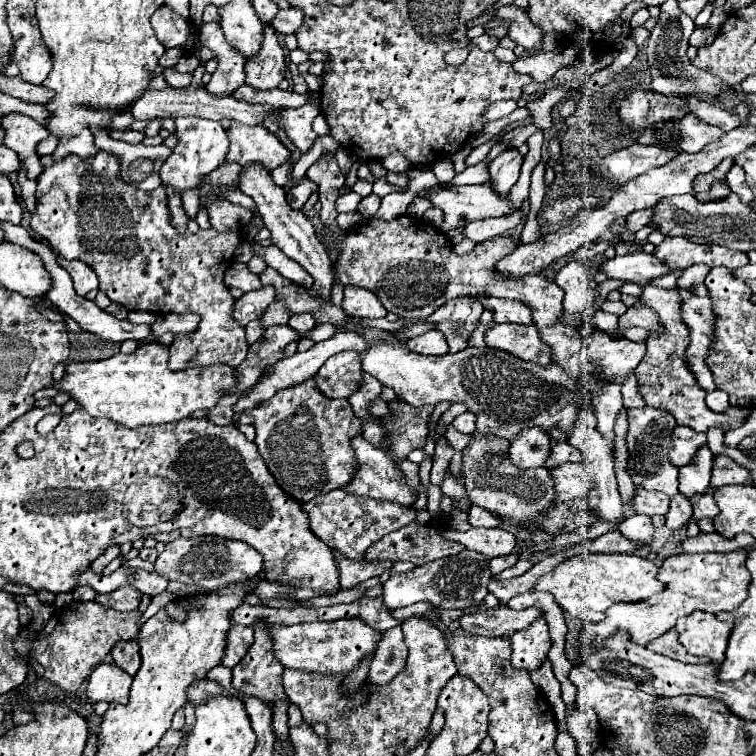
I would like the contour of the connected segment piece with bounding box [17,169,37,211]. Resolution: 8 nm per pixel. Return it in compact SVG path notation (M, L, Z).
M25 169L19 171L17 181L19 181L19 185L21 185L21 199L23 199L25 207L27 207L29 211L35 211L35 205L37 205L37 199L35 199L35 185L37 185L37 181L29 181L27 175L25 175Z

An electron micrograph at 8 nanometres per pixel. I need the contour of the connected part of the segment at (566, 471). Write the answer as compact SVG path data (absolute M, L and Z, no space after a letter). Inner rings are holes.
M563 463L547 469L555 485L555 501L571 501L579 495L587 495L593 487L591 477L585 471L585 463Z

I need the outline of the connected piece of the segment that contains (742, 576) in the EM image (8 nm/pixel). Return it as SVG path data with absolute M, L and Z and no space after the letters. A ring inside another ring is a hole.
M737 549L731 553L705 553L705 555L681 553L681 555L673 555L665 559L657 579L669 585L669 591L655 593L653 597L649 597L649 601L613 605L605 611L605 619L601 623L583 623L577 635L581 663L585 663L585 657L589 657L589 653L601 649L603 643L619 631L631 637L633 643L645 647L647 643L651 643L653 639L657 639L659 635L675 627L675 621L679 617L685 617L697 609L713 613L713 615L721 611L737 609L739 603L747 597L747 587L751 579L745 567L745 557L747 557L747 551Z

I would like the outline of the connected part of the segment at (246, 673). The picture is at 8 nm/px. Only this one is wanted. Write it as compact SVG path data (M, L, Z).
M263 621L255 623L255 643L251 645L251 649L247 651L247 655L241 659L241 663L237 663L233 667L233 687L241 693L259 697L267 703L275 701L275 699L287 699L285 691L283 691L283 665L273 657L273 641L269 641L269 633L265 631Z

